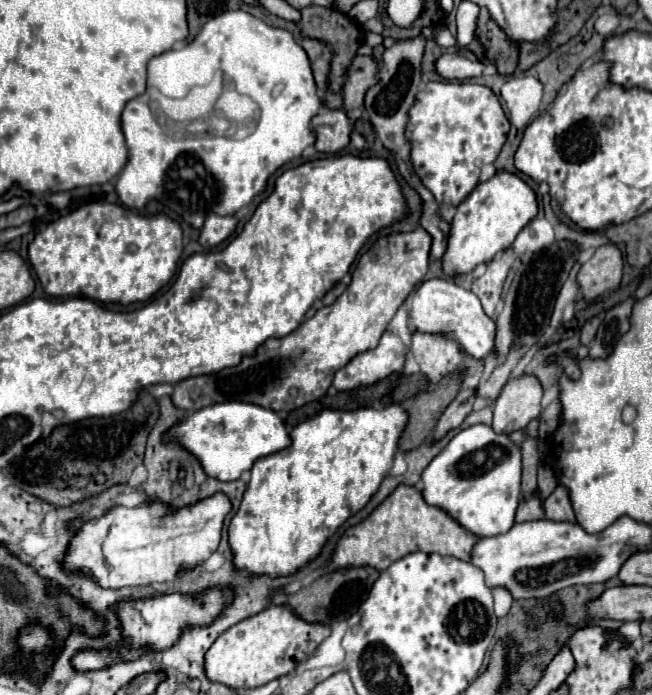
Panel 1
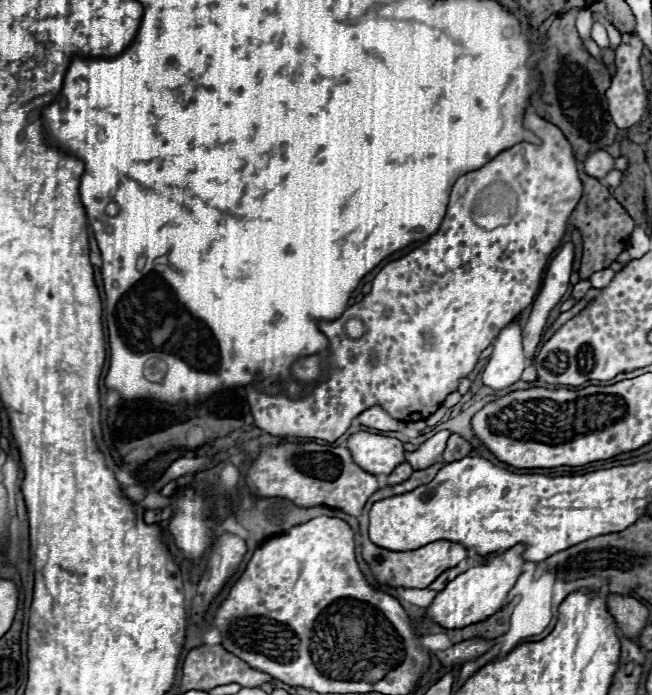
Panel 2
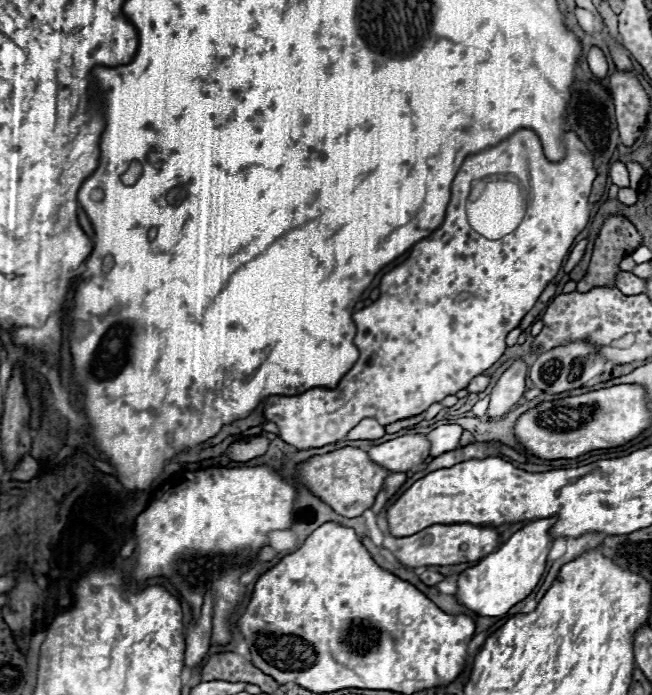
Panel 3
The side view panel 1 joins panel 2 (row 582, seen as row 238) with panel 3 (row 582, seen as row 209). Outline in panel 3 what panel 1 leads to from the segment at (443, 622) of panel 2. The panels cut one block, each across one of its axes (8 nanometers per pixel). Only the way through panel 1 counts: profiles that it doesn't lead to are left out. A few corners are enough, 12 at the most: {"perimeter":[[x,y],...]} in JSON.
{"perimeter":[[556,516],[534,520],[458,576],[456,598],[504,616],[536,588]]}

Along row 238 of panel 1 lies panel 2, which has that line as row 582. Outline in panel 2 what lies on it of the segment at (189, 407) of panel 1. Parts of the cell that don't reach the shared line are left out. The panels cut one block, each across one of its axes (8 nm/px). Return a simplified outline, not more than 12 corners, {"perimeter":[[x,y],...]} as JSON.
{"perimeter":[[362,532],[362,558],[376,582],[426,588],[468,554],[430,542],[410,552],[378,548]]}

